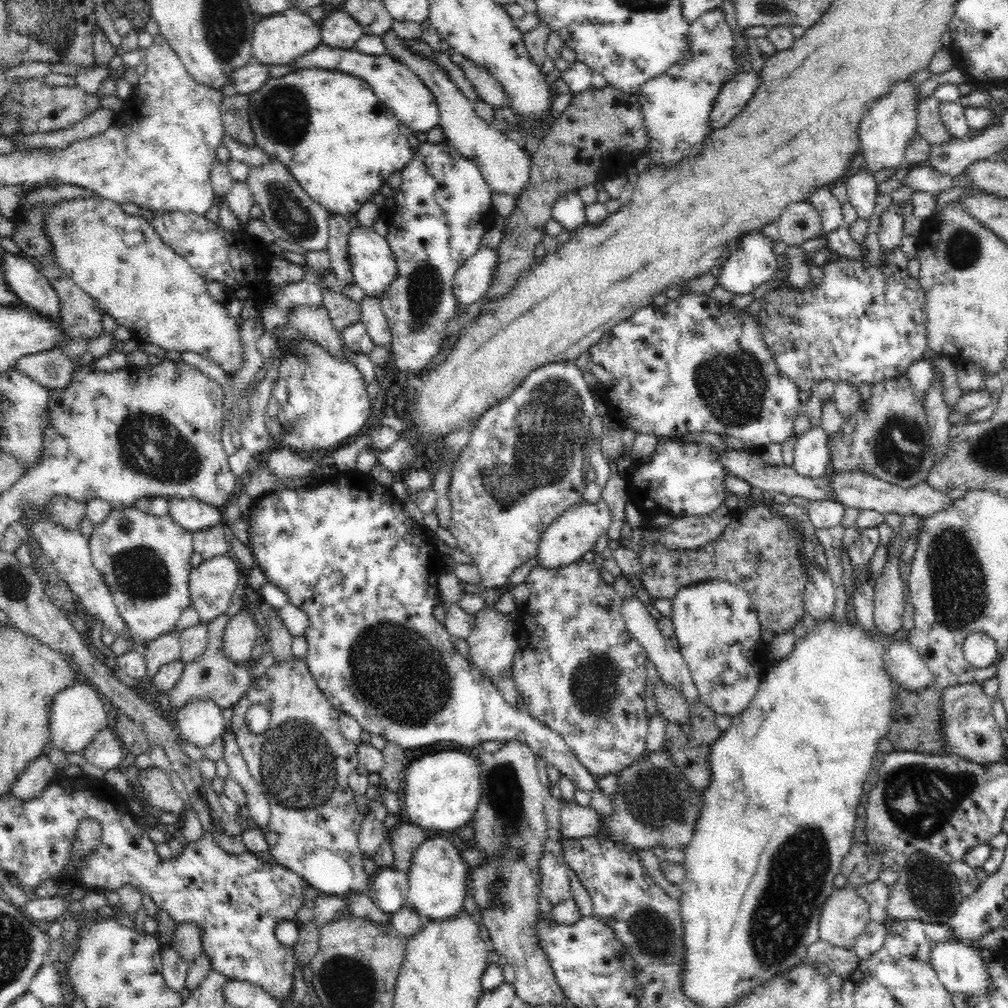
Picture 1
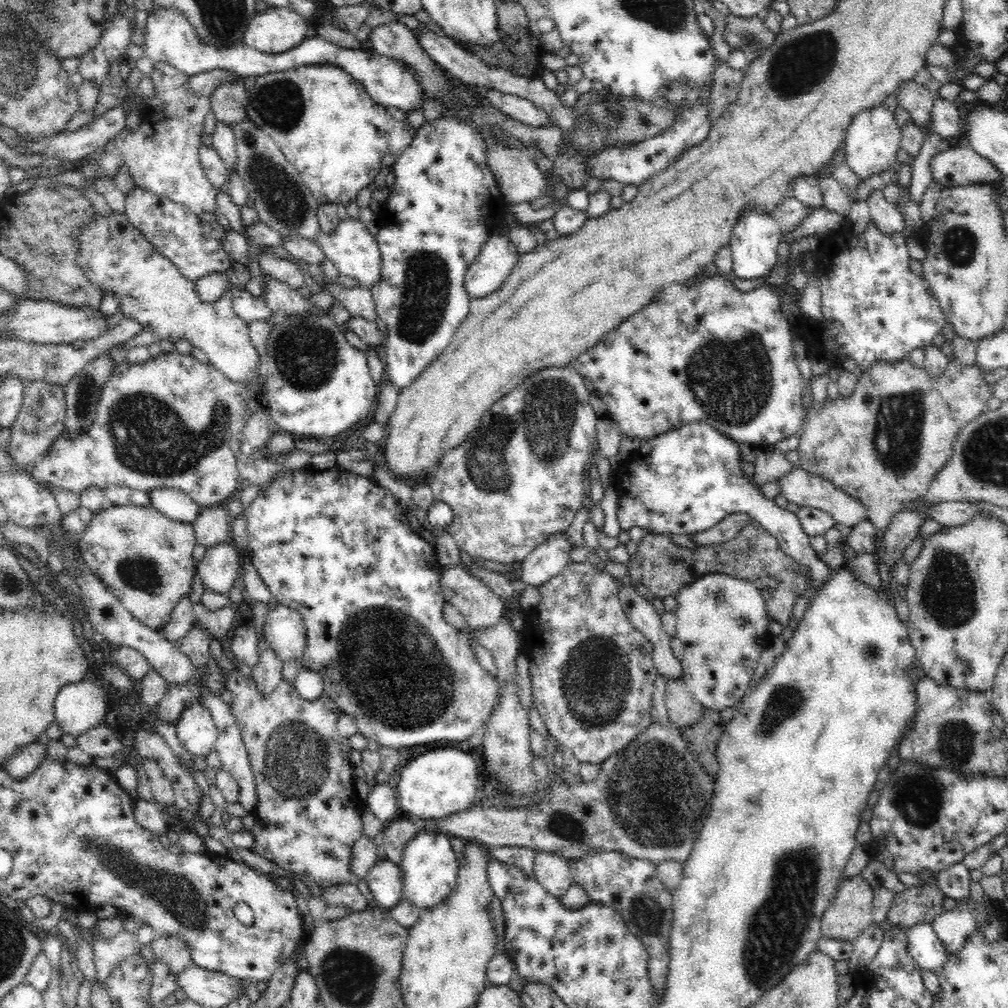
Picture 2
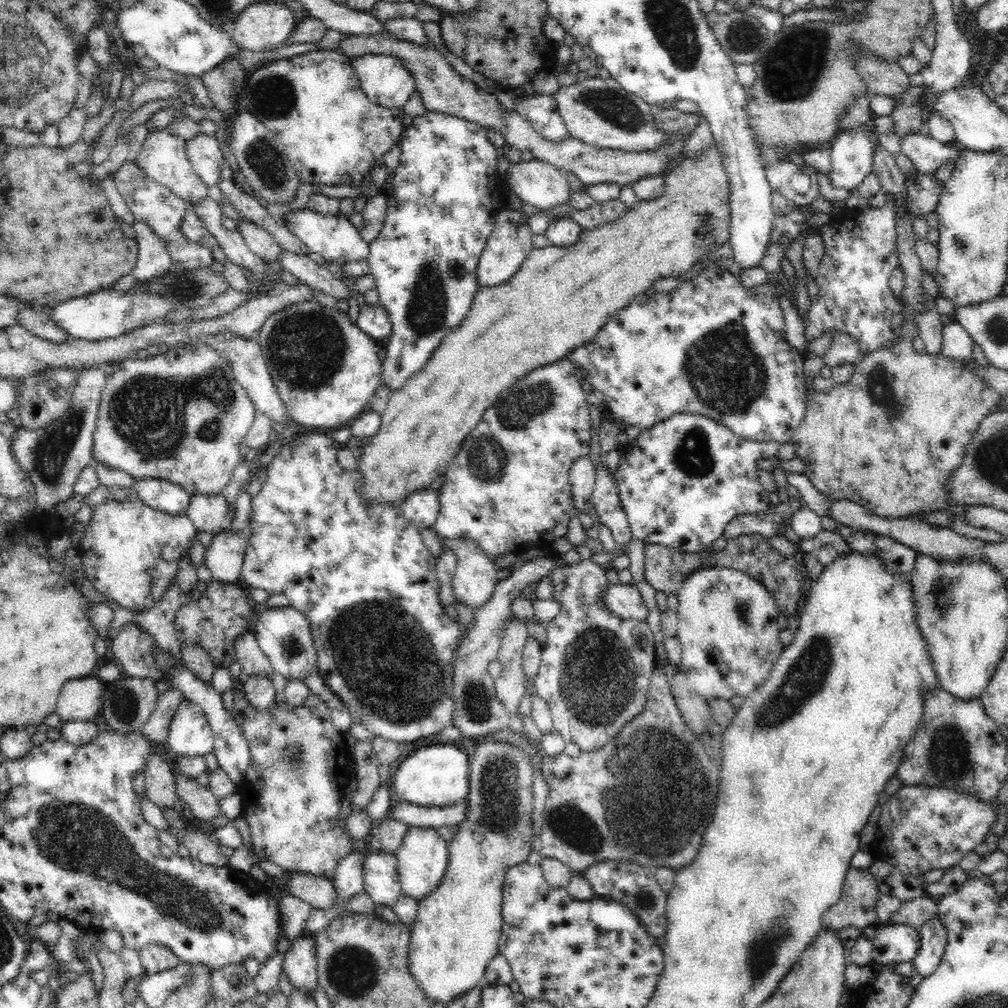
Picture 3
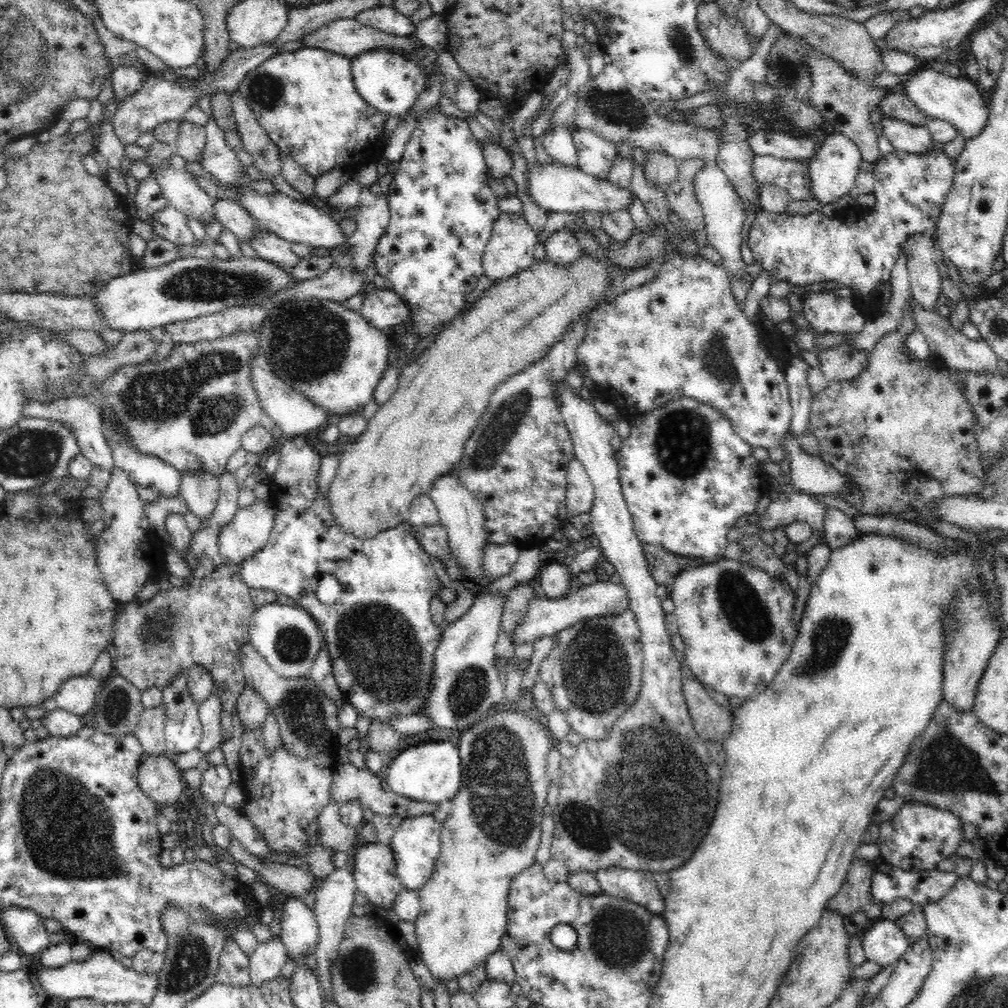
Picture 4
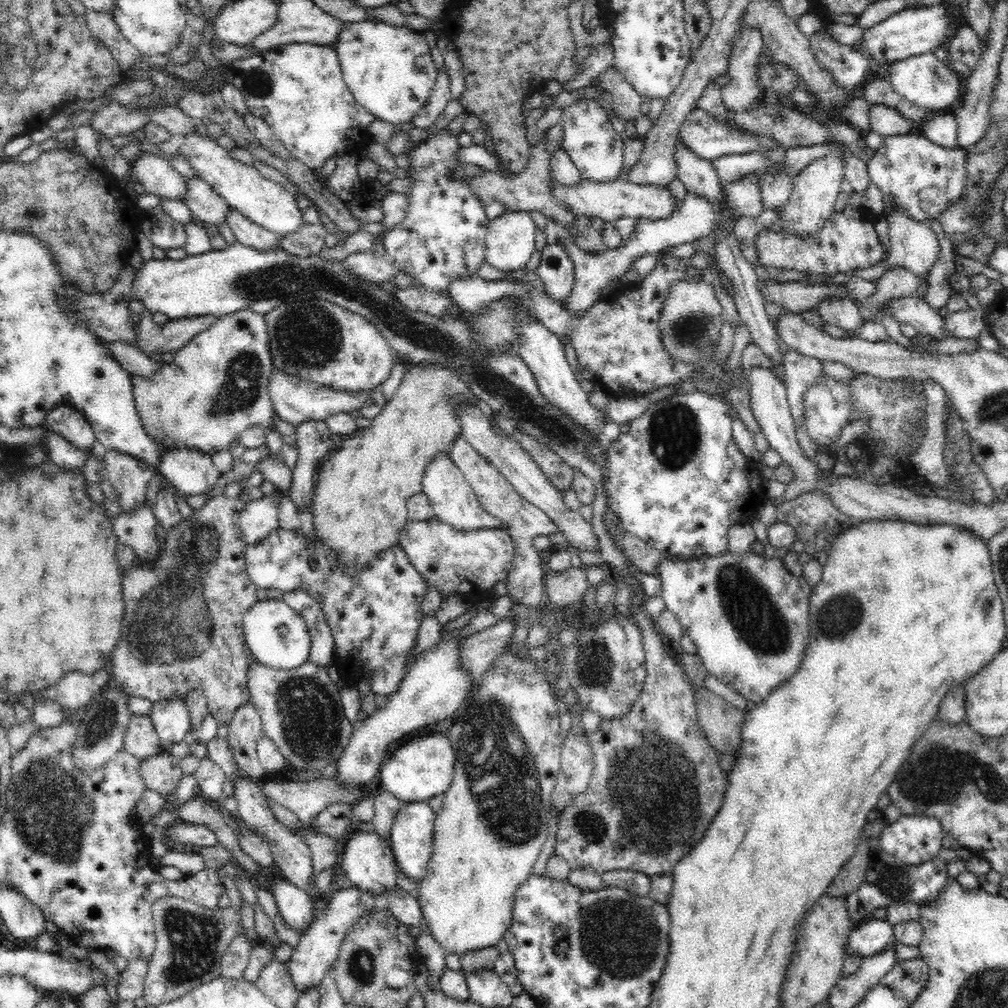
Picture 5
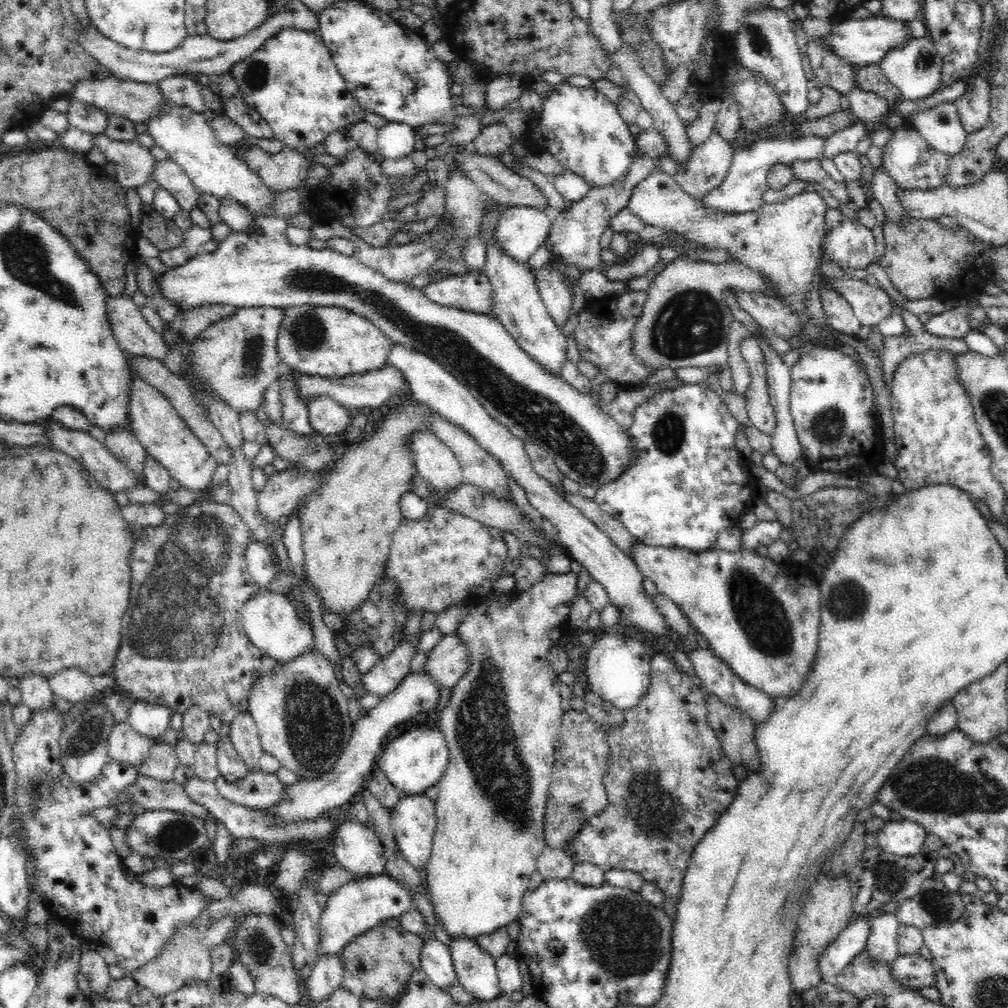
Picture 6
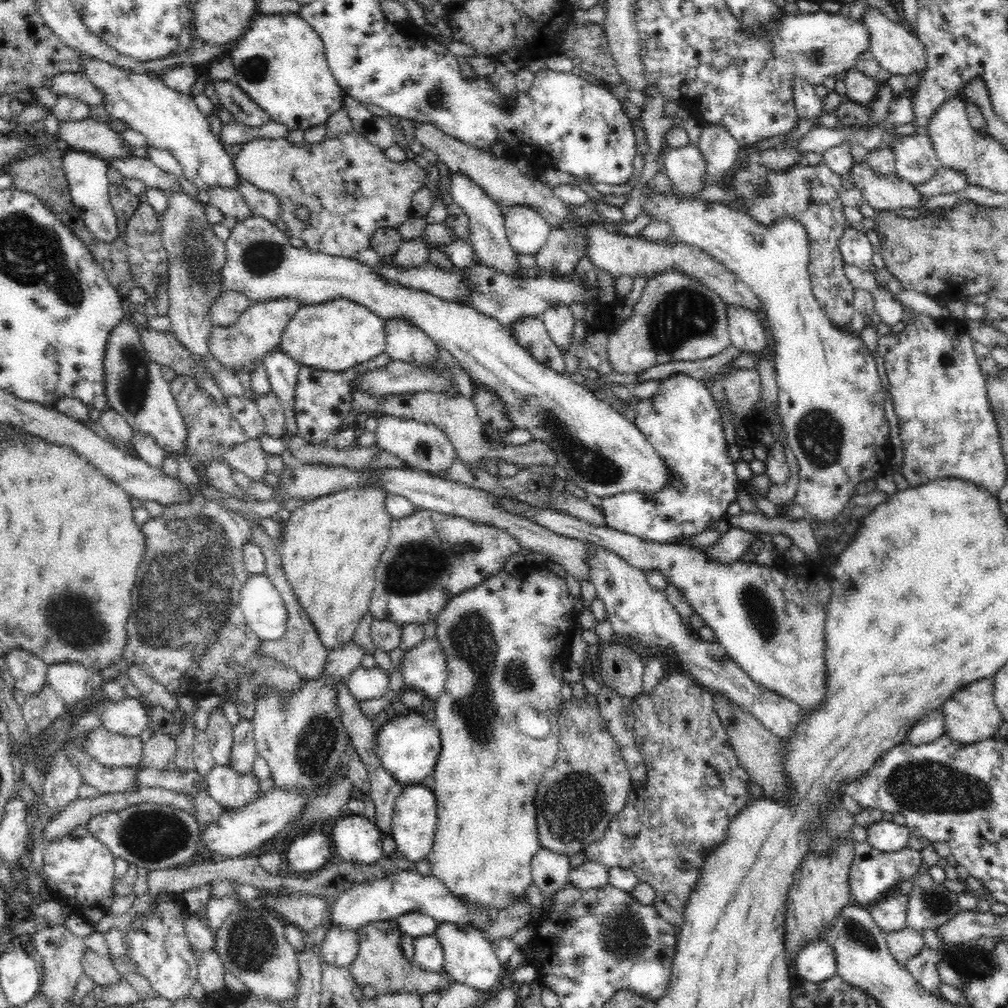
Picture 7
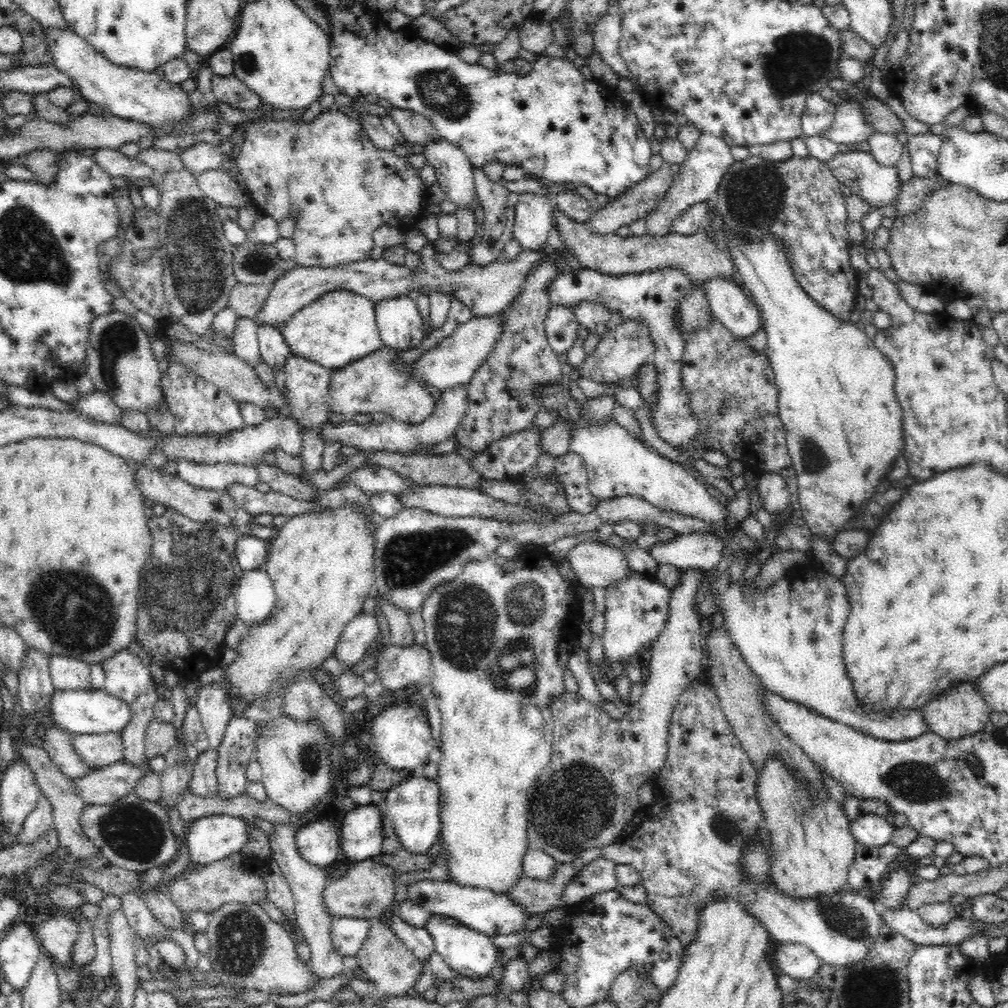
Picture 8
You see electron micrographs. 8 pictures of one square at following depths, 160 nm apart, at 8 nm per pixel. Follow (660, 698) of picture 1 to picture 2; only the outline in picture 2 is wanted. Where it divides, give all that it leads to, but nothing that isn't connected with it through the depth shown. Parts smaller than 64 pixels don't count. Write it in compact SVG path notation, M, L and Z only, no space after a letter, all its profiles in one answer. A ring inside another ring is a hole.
M682 679L667 680L664 699L670 721L679 729L697 724L704 714L705 708Z

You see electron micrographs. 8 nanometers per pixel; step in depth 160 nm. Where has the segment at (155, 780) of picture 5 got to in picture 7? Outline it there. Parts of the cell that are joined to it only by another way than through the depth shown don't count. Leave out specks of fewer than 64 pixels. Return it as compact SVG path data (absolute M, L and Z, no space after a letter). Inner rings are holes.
M154 733L144 741L140 765L158 770L168 769L168 763L173 760L177 745L170 735Z

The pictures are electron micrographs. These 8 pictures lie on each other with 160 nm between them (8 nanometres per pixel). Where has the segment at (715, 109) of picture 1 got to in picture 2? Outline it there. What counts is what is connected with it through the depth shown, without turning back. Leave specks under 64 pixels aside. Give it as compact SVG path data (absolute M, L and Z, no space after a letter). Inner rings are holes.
M699 100L691 108L684 108L674 124L661 135L654 135L654 138L634 144L605 148L588 155L583 162L585 170L590 177L596 178L602 183L614 181L623 188L627 185L640 187L649 182L654 174L666 170L672 162L676 162L688 148L697 145L707 137L713 125L713 122L710 122L707 117L708 105L709 102Z

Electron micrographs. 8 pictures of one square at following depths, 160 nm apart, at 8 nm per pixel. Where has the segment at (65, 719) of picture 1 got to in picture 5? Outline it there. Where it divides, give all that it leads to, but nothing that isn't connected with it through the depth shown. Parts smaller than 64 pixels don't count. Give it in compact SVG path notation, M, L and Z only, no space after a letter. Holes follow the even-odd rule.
M80 672L66 674L57 684L58 695L56 701L71 710L90 705L96 694L100 692L91 676Z

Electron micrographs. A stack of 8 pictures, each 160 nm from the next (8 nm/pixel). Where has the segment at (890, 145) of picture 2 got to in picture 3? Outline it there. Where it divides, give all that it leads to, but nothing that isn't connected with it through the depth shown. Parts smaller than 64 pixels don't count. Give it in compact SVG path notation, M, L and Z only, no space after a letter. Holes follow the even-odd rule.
M872 114L872 120L864 126L858 126L854 130L839 131L836 138L830 144L830 170L828 182L836 189L854 191L872 173L873 156L876 147L882 147L878 135L874 132L873 120L876 114Z

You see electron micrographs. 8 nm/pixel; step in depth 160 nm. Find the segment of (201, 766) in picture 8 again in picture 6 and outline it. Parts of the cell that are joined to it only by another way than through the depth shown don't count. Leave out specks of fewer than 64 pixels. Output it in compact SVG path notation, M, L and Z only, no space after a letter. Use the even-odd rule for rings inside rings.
M250 771L245 779L238 779L235 783L218 775L214 783L221 798L253 810L267 810L284 800L285 786L276 773Z

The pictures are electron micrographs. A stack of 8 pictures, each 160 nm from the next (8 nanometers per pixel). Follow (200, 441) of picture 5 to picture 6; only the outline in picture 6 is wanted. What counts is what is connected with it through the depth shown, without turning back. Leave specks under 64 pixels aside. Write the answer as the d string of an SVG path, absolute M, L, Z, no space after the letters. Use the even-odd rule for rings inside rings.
M237 308L233 316L216 322L198 334L192 344L192 354L186 356L186 370L180 373L180 377L188 381L198 403L201 402L199 394L208 389L238 414L242 411L255 412L260 408L264 391L270 387L276 388L281 373L282 362L276 341L284 316L285 311L281 308Z

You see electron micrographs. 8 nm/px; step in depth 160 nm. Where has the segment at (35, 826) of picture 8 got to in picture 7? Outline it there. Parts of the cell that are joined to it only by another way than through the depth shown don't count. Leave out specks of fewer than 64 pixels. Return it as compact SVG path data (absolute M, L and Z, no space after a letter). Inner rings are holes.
M58 748L53 763L44 776L42 802L49 811L61 811L78 798L78 789L84 783L81 771L69 761L69 752Z

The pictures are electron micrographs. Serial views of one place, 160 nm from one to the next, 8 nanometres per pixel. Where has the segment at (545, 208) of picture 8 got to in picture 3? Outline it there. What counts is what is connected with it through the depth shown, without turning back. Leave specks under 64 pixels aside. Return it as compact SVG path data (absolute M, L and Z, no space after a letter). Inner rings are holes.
M507 208L500 211L493 228L494 231L488 237L476 270L479 287L496 286L512 278L533 250L533 233L527 224L527 216L518 210Z

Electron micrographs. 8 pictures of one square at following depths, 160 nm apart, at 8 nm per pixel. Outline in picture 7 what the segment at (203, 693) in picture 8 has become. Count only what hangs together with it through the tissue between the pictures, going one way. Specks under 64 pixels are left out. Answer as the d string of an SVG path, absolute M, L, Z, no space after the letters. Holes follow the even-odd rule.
M218 706L208 717L208 728L205 734L211 743L211 753L216 765L228 765L233 746L233 727Z

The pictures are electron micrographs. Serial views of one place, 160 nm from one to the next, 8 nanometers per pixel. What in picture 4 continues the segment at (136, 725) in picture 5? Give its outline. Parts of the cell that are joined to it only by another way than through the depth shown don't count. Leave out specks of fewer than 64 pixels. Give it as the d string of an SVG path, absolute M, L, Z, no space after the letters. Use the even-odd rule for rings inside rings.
M162 704L152 709L145 709L142 712L133 736L140 741L145 755L166 754L165 714Z

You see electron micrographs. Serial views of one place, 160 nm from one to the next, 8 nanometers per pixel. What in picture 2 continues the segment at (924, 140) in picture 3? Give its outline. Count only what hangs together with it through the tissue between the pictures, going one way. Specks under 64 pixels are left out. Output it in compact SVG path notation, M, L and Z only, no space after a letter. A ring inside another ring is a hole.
M960 142L958 145L943 146L930 159L933 181L943 187L968 186L968 183L994 183L1002 188L1004 175L989 161L976 154L970 146Z

